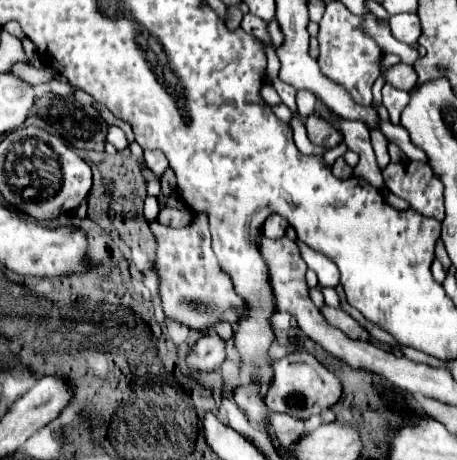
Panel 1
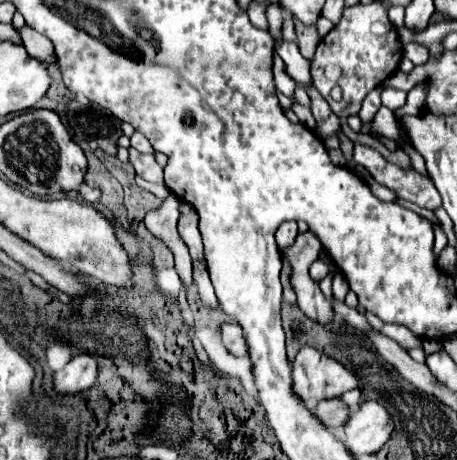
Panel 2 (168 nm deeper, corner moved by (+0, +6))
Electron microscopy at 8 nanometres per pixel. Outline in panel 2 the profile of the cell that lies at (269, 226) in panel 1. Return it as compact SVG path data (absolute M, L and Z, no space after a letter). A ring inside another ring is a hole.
M284 221L278 231L276 231L276 241L278 241L278 247L280 249L288 249L294 239L298 235L298 227L296 227L296 221Z

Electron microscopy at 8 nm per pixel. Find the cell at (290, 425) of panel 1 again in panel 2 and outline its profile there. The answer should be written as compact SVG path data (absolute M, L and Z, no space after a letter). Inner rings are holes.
M340 397L318 403L314 411L316 411L316 417L320 417L320 421L324 421L324 425L328 425L330 429L344 427L346 425L344 421L348 421L350 417L350 407Z

